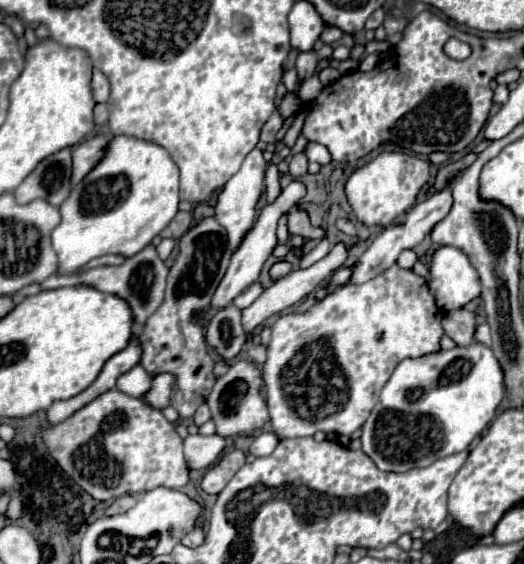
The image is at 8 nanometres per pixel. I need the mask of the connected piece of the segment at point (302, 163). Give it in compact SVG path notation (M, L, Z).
M294 154L292 160L290 160L290 174L292 178L300 178L306 174L306 168L308 168L308 160L304 154Z

